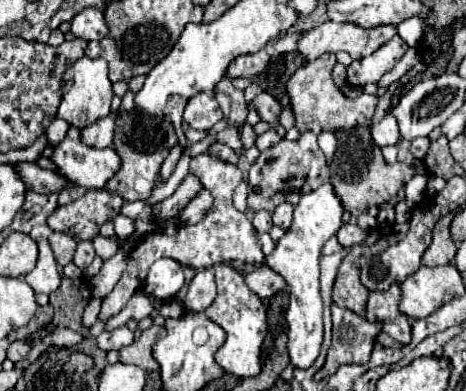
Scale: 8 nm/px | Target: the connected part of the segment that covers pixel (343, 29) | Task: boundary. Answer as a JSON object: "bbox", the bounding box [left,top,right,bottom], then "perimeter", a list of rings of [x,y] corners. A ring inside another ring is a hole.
{"bbox":[299,21,397,61],"perimeter":[[[325,21],[323,25],[303,33],[299,39],[299,53],[307,61],[315,61],[323,53],[345,51],[353,59],[363,59],[377,51],[397,33],[395,25],[379,25],[373,29],[363,29],[353,23]]]}

